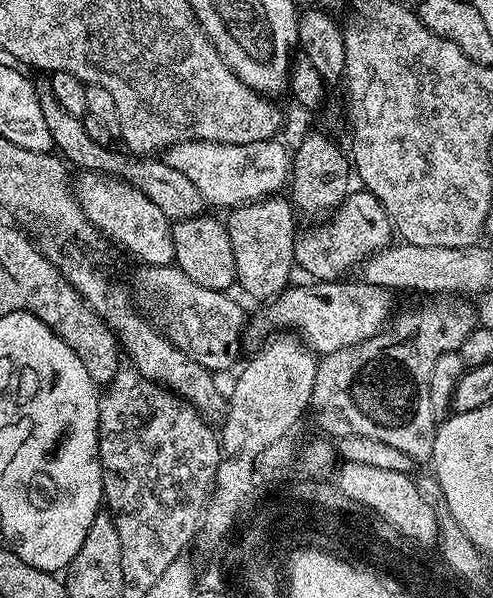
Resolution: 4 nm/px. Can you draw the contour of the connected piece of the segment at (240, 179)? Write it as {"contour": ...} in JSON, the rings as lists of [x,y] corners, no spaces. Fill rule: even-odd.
{"contour":[[[273,138],[250,141],[248,144],[223,144],[194,139],[192,143],[176,143],[174,147],[166,148],[161,158],[197,185],[204,204],[234,209],[278,195],[288,186],[293,155],[279,142],[278,138]]]}

